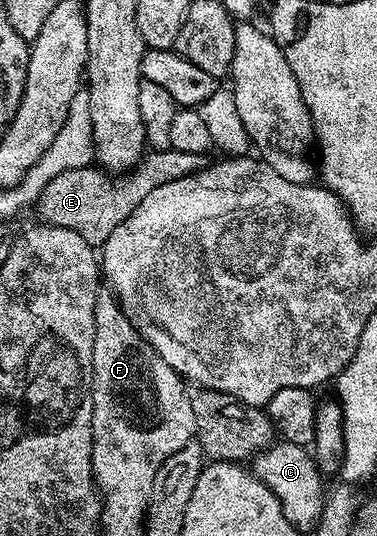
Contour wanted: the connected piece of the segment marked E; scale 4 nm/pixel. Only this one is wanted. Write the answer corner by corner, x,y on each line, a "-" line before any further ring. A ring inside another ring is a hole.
168,148
165,152
152,150
141,155
137,164
119,174
109,175
96,166
62,170
62,174
58,174
58,178
50,178
46,190
42,190
38,201
39,219
45,224
62,226
82,234
90,245
102,246
106,238
110,238
110,234
114,234
114,230
118,230
118,226
134,214
134,206
138,206
150,190
158,190
158,186
166,186
166,182
183,176
193,176
205,163
201,154
186,154
182,150

